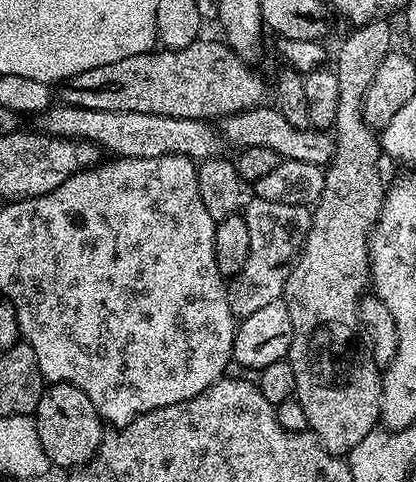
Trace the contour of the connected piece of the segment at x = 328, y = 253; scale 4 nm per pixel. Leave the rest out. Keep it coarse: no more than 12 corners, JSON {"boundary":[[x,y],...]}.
{"boundary":[[385,18],[332,59],[334,155],[284,298],[308,428],[349,456],[382,417],[358,326],[382,212],[364,93]]}

